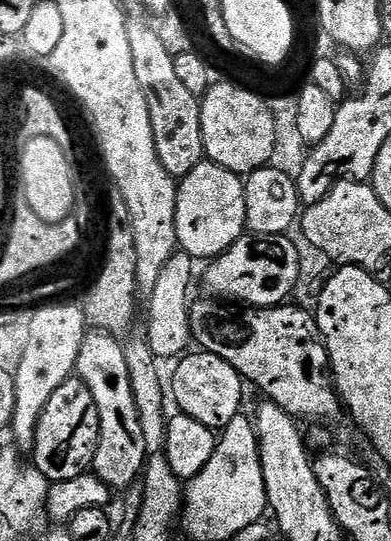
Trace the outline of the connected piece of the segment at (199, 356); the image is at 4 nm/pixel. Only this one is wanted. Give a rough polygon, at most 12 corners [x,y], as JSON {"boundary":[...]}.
{"boundary":[[195,350],[169,376],[182,415],[222,430],[240,415],[245,381]]}

